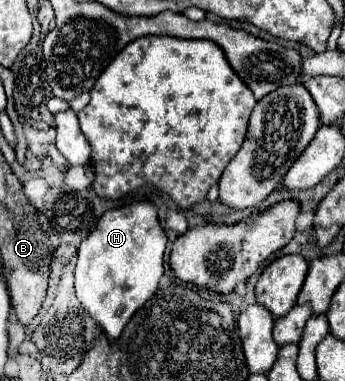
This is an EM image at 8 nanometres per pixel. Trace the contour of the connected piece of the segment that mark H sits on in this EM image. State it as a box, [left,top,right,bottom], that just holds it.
[75,201,165,341]

